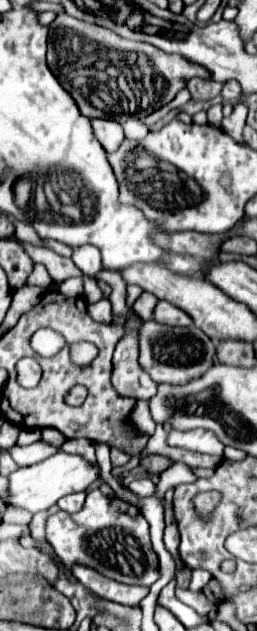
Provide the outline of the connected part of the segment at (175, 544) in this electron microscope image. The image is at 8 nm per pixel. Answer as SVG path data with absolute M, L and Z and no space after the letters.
M164 501L164 507L166 507L166 510L164 511L164 544L168 547L168 551L174 555L177 570L181 570L184 562L179 556L180 534L178 525L176 525L176 519L174 519L173 504L170 504L170 507L168 508L168 503Z

